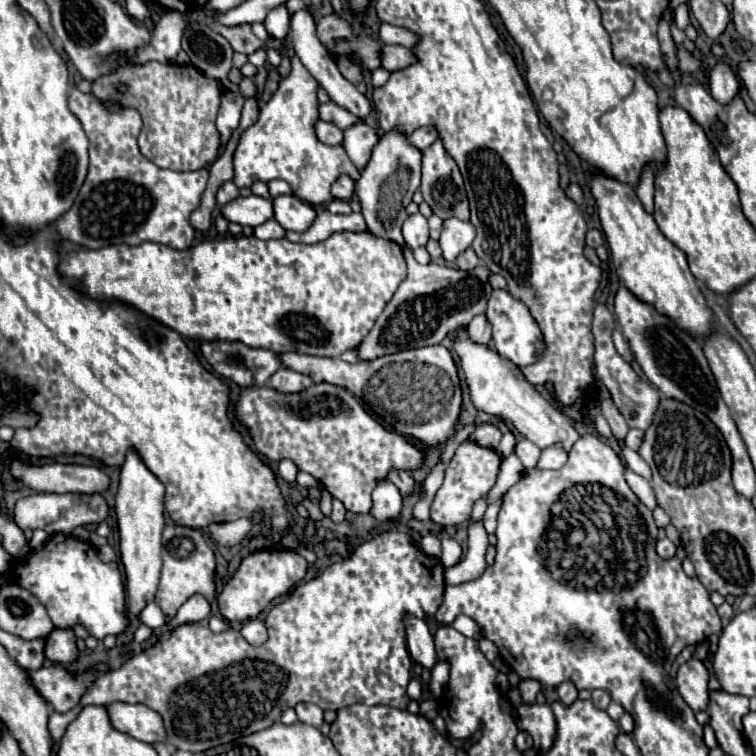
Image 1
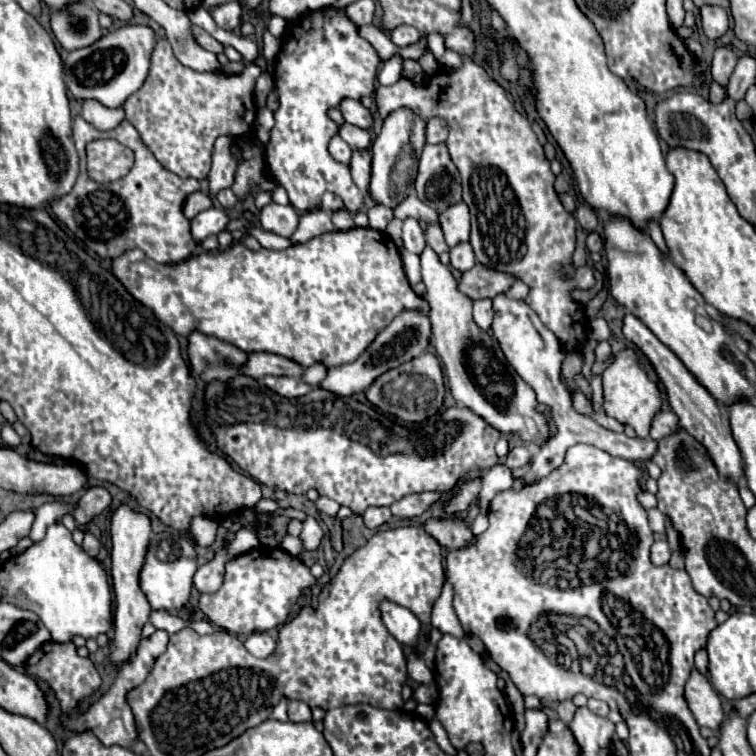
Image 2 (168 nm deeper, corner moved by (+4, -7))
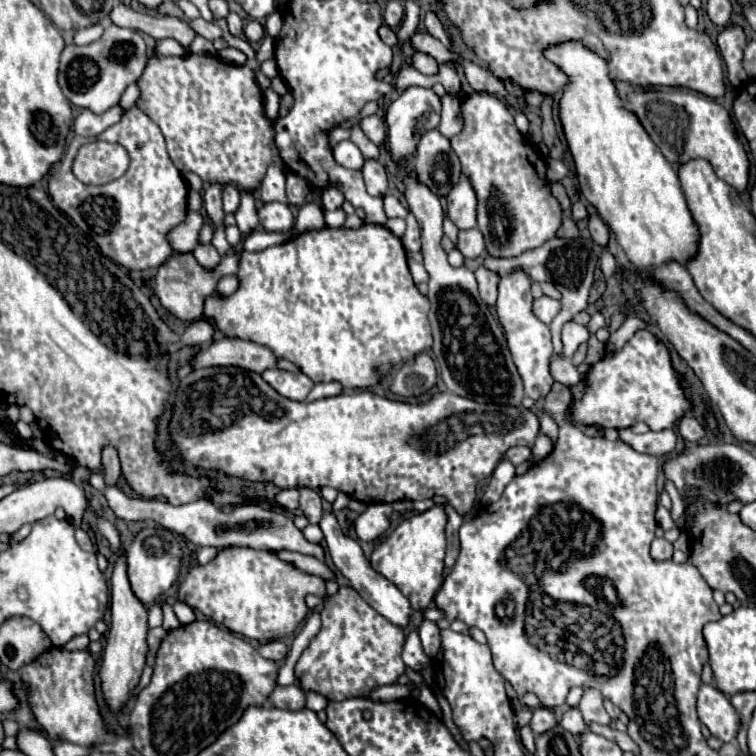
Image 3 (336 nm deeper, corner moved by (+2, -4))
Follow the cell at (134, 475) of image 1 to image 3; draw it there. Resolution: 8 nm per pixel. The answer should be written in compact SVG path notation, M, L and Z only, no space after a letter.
M124 553L118 555L112 571L112 601L110 601L110 611L112 611L112 623L104 647L104 657L102 657L102 667L100 667L100 677L102 677L102 691L106 697L106 703L112 709L120 709L124 703L128 703L132 689L140 681L142 669L146 665L146 653L148 653L148 643L146 643L146 633L148 633L148 609L136 595L132 595L132 587L128 587L128 573L126 573L126 563L124 563Z

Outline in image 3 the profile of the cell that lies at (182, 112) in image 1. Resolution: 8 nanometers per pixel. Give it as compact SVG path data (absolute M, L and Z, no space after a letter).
M268 35L262 39L256 57L248 59L244 65L230 65L222 63L218 57L194 53L188 53L184 57L150 55L146 69L138 79L140 97L136 105L160 127L168 145L168 155L178 171L192 171L204 183L228 183L254 191L260 187L272 161L278 161L280 167L284 167L274 147L274 129L270 127L272 123L264 113L262 91L256 83L256 71L260 69L260 63L270 57L274 57L274 39Z

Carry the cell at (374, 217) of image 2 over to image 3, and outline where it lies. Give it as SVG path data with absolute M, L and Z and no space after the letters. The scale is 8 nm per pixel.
M390 195L384 197L384 211L388 217L404 217L408 213L408 209L396 197L390 197Z

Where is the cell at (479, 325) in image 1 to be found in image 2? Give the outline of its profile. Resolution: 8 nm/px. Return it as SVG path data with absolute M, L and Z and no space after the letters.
M482 298L482 300L474 300L474 320L478 322L478 326L482 326L482 330L488 330L492 324L492 300L490 298Z

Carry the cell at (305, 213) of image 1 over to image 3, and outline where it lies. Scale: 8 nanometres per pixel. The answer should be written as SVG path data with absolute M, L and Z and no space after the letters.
M264 203L258 209L260 223L266 231L288 231L294 227L294 215L286 203Z

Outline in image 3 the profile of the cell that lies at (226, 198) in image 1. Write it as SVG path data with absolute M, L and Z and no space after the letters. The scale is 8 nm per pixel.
M228 185L222 193L222 199L224 199L224 211L226 213L236 213L238 205L240 205L240 191L234 187L234 185Z

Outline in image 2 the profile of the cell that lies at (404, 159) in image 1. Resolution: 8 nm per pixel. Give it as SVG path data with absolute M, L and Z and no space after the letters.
M398 108L384 118L384 126L372 144L372 180L370 196L384 206L394 208L406 196L414 192L414 178L418 170L418 158L426 144L426 120L414 114L410 108Z

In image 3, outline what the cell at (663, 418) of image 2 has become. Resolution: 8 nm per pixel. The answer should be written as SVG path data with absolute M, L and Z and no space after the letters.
M684 415L676 427L678 427L678 435L688 443L698 443L706 435L704 427L694 417L688 417L688 415Z

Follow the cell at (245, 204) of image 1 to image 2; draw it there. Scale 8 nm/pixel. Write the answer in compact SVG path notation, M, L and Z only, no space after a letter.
M208 208L190 220L190 234L194 242L200 244L206 236L222 232L226 224L228 224L228 216L222 208Z

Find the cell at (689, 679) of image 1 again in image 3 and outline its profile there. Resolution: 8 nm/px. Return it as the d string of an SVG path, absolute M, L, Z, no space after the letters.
M700 685L698 691L698 719L710 729L710 733L718 739L732 741L738 731L740 715L728 701L728 697L718 691L714 685Z

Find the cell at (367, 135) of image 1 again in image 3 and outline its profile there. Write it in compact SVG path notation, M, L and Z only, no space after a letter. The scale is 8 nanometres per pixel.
M366 159L364 167L362 167L362 175L364 175L364 183L366 189L372 197L382 197L388 189L388 177L384 167L376 161L376 159Z

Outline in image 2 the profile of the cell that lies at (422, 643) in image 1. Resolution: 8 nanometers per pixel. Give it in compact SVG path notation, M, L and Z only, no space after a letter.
M390 600L380 602L380 614L382 622L388 628L388 632L398 640L404 642L406 646L414 646L420 636L420 622L418 618L404 606L398 606Z

